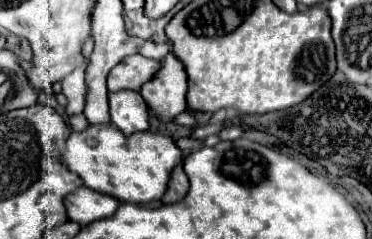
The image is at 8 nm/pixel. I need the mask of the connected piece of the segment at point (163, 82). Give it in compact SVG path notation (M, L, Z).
M173 53L161 61L159 73L141 87L141 95L147 101L149 113L163 123L175 121L185 111L185 85L187 73Z

